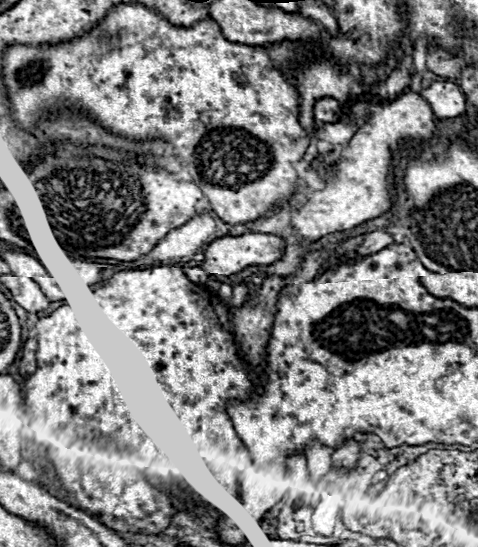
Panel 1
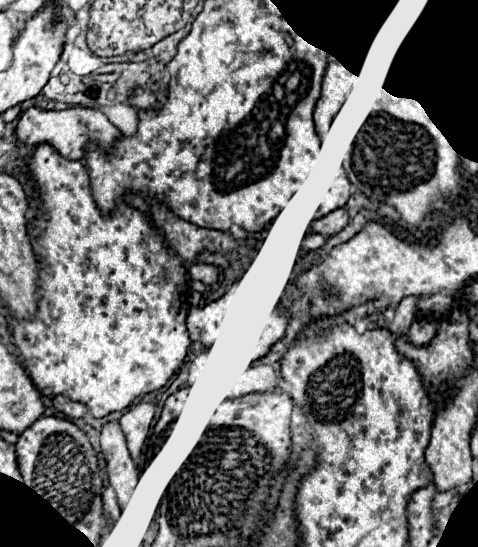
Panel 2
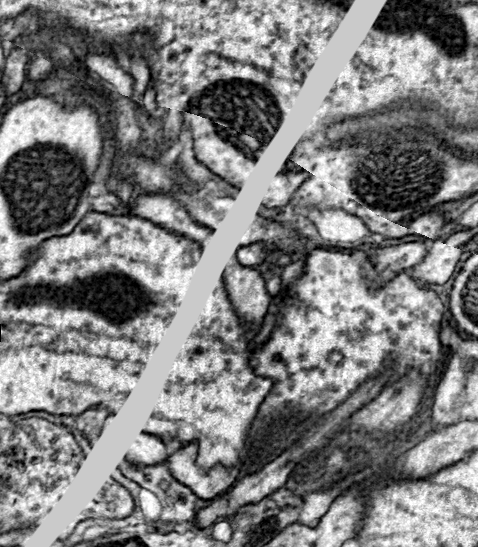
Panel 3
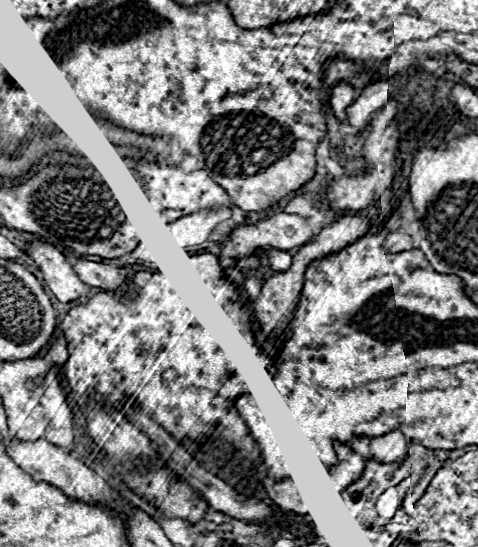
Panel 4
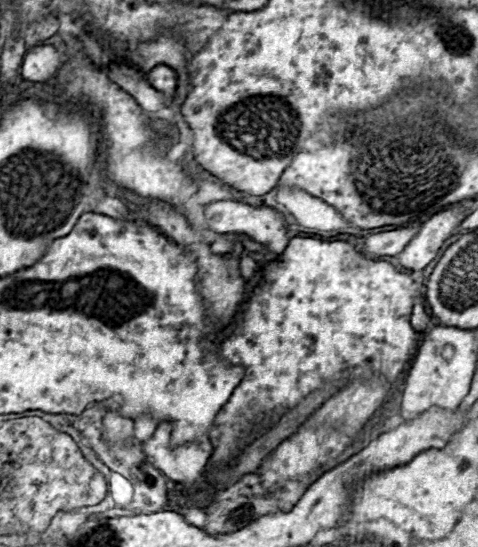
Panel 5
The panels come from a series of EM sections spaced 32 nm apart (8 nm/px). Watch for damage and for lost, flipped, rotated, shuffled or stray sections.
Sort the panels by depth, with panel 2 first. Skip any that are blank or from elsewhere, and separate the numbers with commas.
2, 1, 5, 4, 3

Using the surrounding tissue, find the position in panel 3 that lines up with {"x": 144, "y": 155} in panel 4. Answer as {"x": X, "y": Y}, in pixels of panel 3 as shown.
{"x": 350, "y": 136}

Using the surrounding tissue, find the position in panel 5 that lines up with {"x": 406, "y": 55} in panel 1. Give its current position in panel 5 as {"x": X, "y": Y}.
{"x": 79, "y": 18}

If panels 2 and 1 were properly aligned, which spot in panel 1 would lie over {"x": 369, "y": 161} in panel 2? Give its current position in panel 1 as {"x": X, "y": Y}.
{"x": 442, "y": 244}

